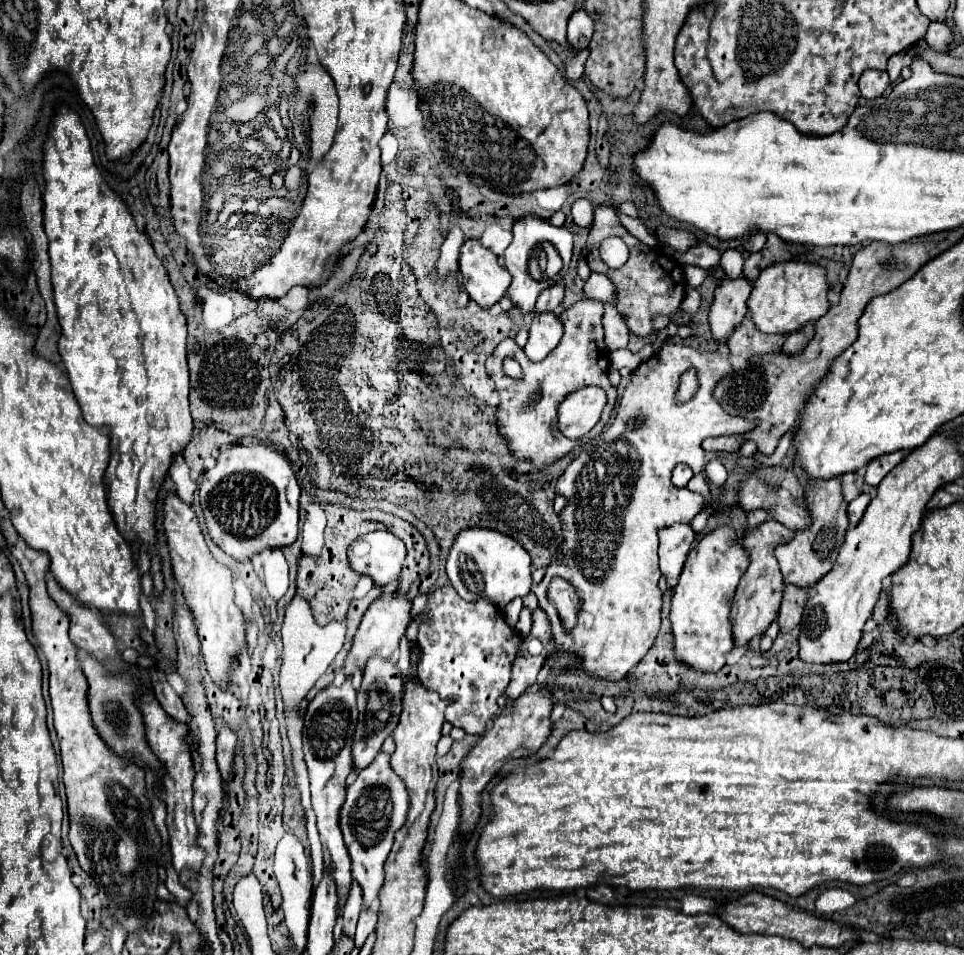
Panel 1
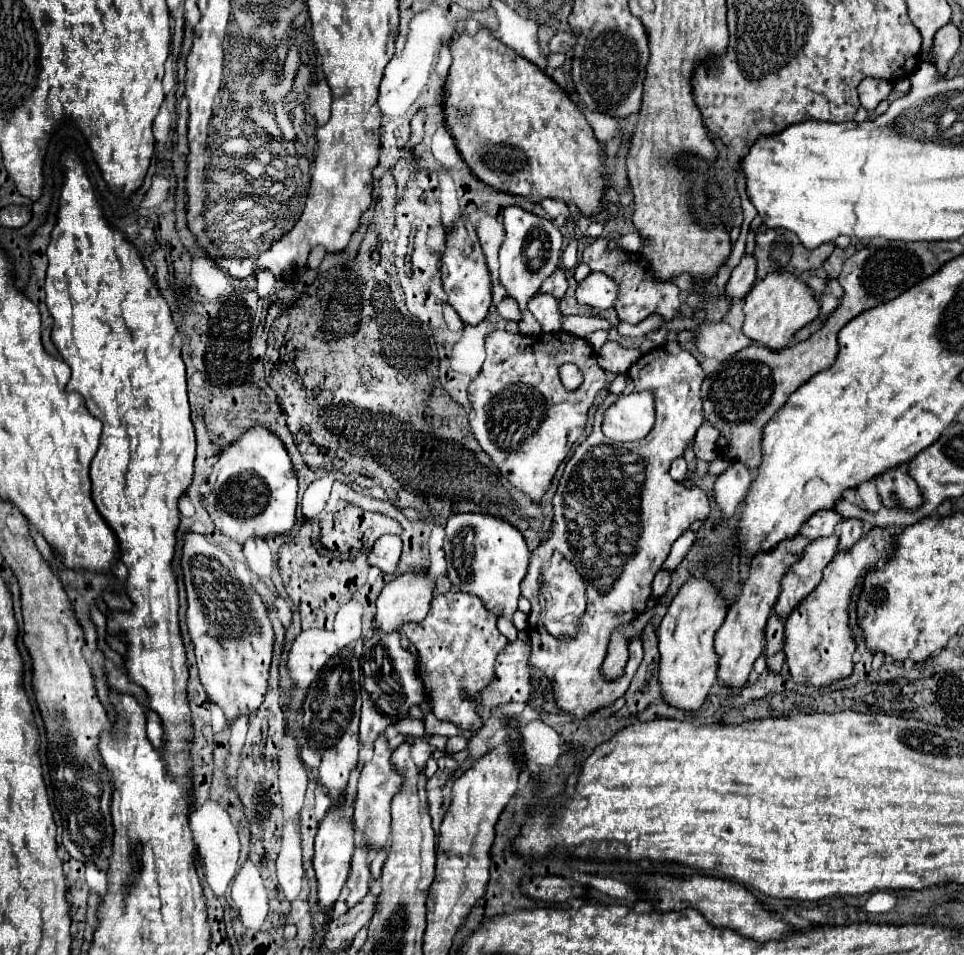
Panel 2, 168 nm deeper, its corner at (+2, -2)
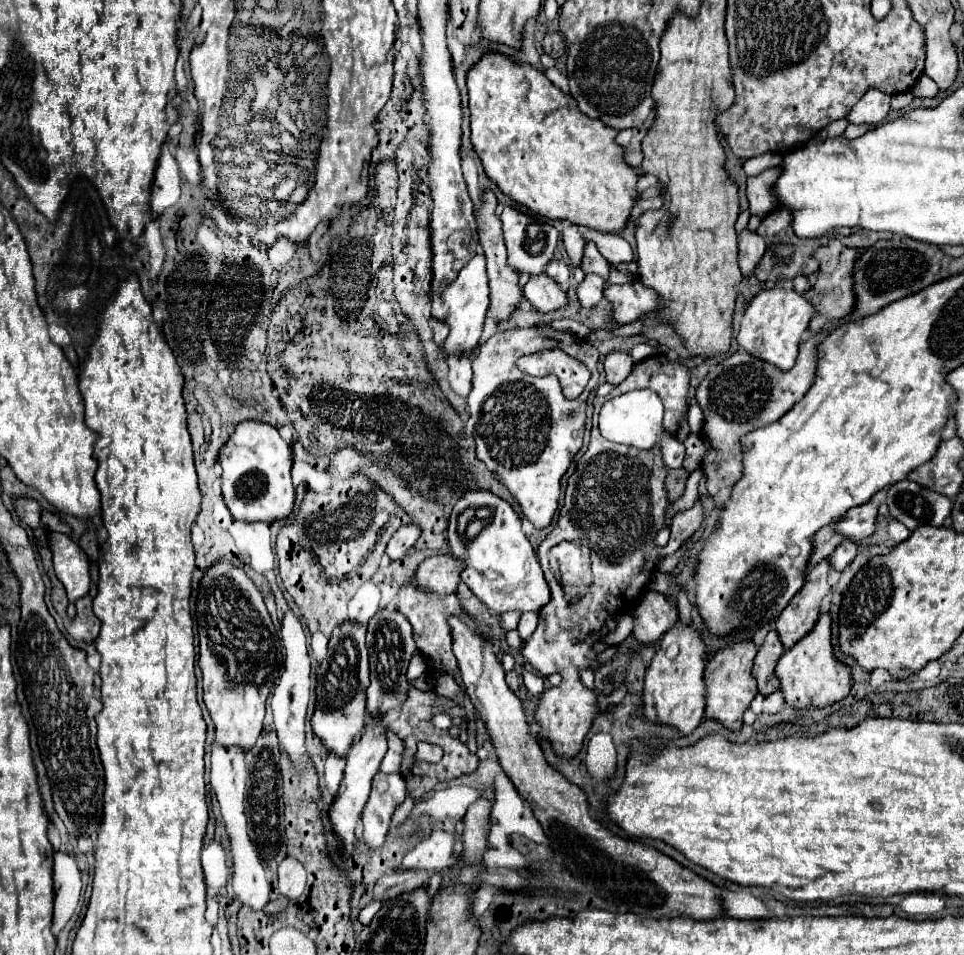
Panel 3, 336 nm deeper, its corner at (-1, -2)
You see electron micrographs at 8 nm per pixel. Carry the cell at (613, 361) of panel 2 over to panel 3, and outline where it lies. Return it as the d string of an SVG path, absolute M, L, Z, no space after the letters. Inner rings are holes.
M611 351L611 353L605 355L603 367L605 367L605 373L607 373L607 383L619 385L631 373L633 359L625 351Z

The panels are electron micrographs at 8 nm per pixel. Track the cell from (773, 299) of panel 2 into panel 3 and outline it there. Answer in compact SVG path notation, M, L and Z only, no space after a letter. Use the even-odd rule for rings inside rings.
M783 287L763 289L749 301L745 315L741 319L737 341L747 353L787 371L795 363L799 339L813 315L815 315L815 307L795 289L783 289Z

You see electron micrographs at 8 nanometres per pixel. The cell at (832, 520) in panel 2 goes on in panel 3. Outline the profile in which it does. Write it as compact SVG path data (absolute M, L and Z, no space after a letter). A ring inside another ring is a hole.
M863 503L859 507L849 509L841 519L833 521L831 527L853 541L861 541L873 533L875 517L877 517L877 505Z

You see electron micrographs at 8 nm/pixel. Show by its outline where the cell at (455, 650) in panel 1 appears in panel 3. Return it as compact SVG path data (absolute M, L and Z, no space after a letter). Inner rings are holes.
M403 585L401 591L399 591L399 605L397 605L397 609L413 625L413 637L415 637L417 649L425 655L429 671L441 671L441 673L445 673L445 675L449 675L449 677L455 679L459 675L459 665L457 665L457 659L455 659L455 655L451 651L451 647L453 647L453 635L451 635L449 619L451 617L459 617L465 625L469 625L475 631L483 631L481 623L473 615L469 615L469 613L463 611L461 601L455 595L449 595L445 599L437 599L437 597L431 597L431 595L423 595L423 593L415 591L409 585Z

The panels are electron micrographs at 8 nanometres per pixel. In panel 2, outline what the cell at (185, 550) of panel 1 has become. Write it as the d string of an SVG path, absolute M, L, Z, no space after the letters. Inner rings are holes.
M188 533L182 553L182 569L184 569L184 583L188 593L188 631L192 637L192 643L196 647L196 663L200 669L200 683L206 691L208 703L218 705L224 711L224 717L228 723L236 721L238 717L254 715L266 695L268 687L268 669L272 661L272 649L274 649L274 631L272 623L268 619L266 607L260 599L260 595L248 585L244 587L242 581L236 577L232 559L222 553L216 545L210 545L210 541L204 535Z

